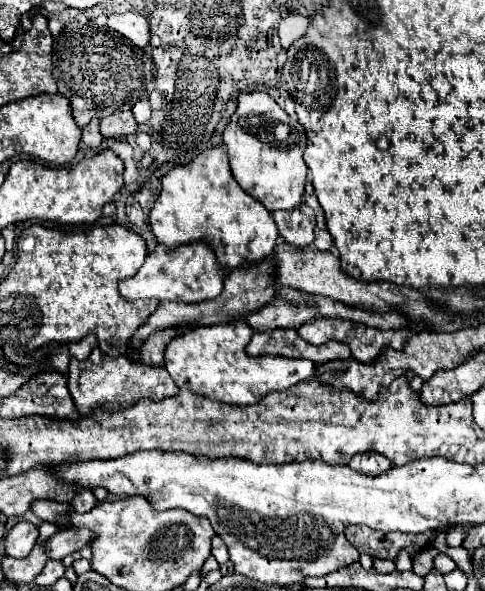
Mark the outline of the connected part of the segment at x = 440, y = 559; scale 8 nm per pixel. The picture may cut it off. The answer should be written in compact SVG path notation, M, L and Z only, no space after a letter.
M437 554L435 556L435 570L439 570L441 574L447 574L455 568L455 562L447 556L447 554Z

